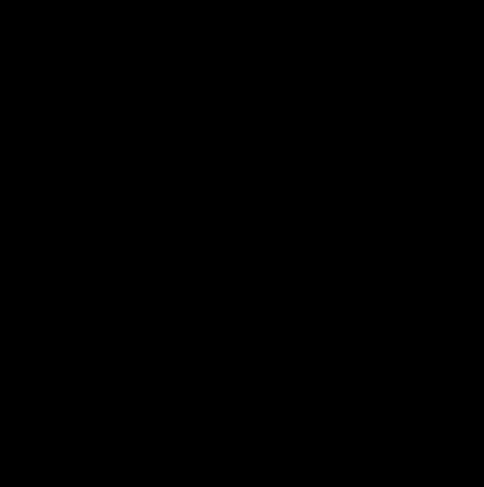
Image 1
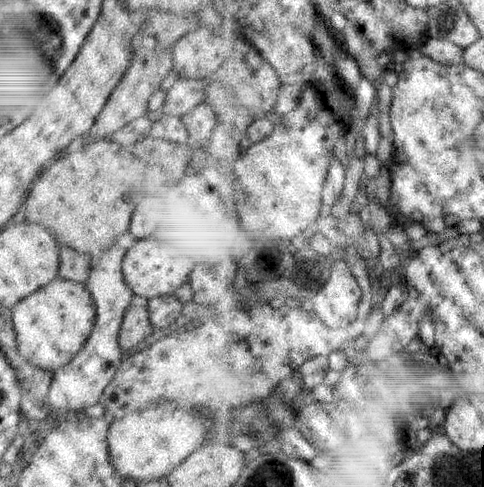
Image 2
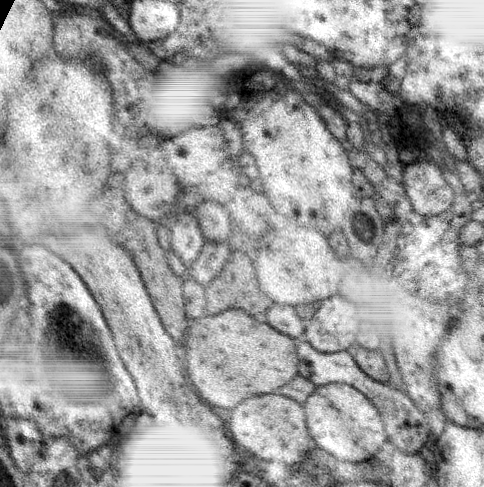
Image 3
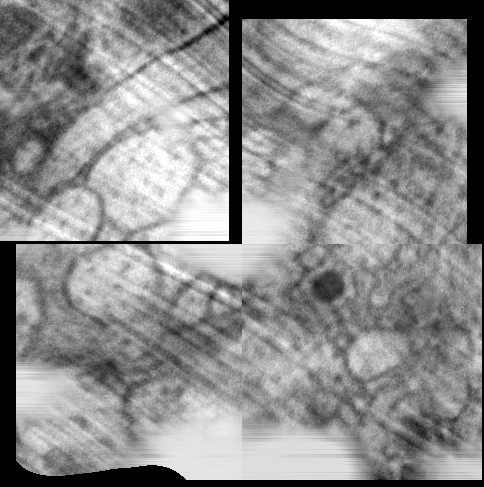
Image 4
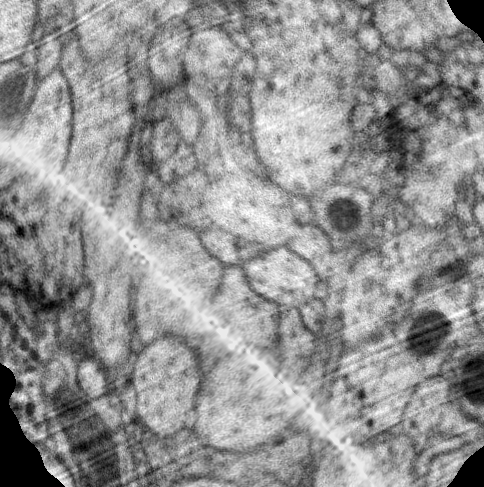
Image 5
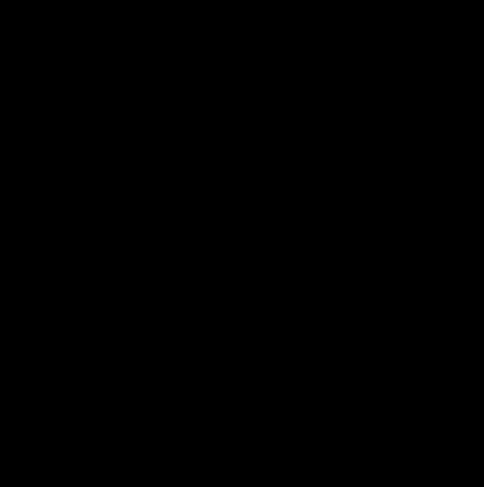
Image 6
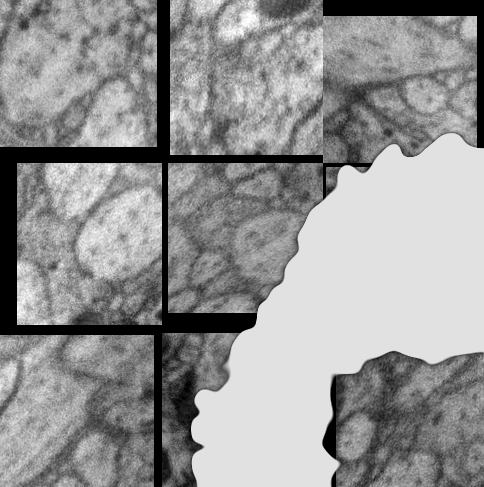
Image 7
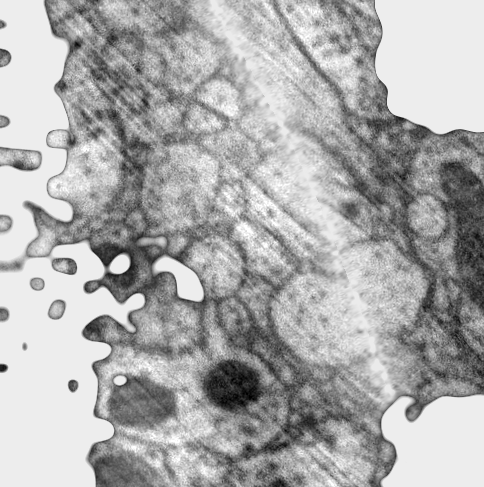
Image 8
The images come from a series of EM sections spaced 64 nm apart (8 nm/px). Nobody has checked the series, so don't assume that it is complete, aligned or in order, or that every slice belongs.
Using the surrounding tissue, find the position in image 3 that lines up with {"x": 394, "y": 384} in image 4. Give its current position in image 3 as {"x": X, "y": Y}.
{"x": 459, "y": 172}

